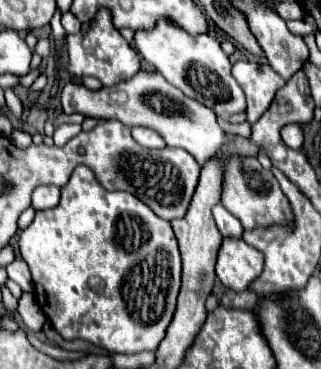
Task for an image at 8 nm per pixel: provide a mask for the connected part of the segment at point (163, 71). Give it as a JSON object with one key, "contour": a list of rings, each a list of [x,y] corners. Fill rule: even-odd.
{"contour":[[[156,21],[152,29],[136,29],[134,43],[146,63],[160,71],[160,75],[164,75],[168,83],[176,85],[184,95],[208,105],[218,115],[232,115],[246,109],[244,91],[232,77],[232,63],[222,51],[220,41],[216,37],[208,33],[190,37],[188,33],[184,33],[184,29],[178,29],[174,21]]]}

